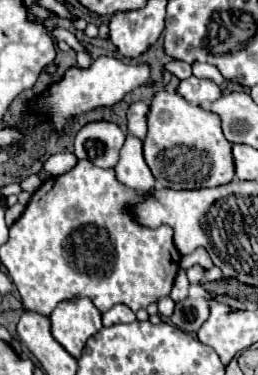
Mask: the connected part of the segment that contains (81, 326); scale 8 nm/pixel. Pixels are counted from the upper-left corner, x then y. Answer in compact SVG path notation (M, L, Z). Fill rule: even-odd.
M89 298L61 302L49 320L53 338L73 358L81 356L87 338L91 338L101 328L101 312L91 304Z

